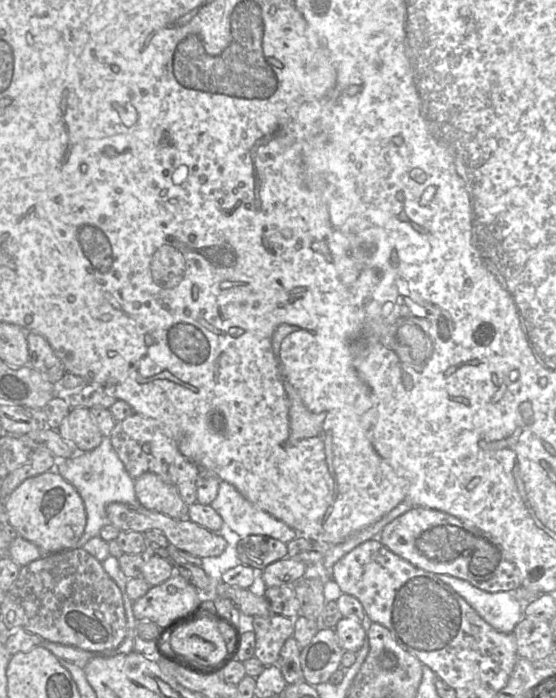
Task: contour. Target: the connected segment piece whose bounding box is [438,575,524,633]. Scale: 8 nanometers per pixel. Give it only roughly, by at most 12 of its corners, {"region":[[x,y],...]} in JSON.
{"region":[[439,575],[495,630],[512,633],[524,603]]}

